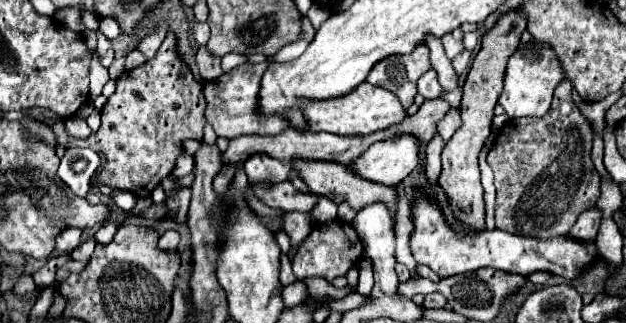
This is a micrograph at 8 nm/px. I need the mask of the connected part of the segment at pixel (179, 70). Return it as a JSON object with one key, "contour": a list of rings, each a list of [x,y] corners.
{"contour":[[[169,33],[165,41],[161,43],[157,55],[149,61],[145,61],[141,67],[133,71],[125,71],[117,81],[117,91],[107,99],[103,111],[101,111],[101,127],[97,133],[91,133],[87,139],[75,139],[65,131],[63,121],[57,121],[51,125],[51,131],[57,137],[57,143],[63,147],[91,147],[93,151],[103,151],[107,157],[105,169],[95,177],[95,183],[123,189],[133,193],[135,197],[149,197],[151,191],[171,175],[179,155],[183,153],[183,141],[185,139],[203,139],[203,127],[207,123],[205,119],[205,95],[201,83],[193,77],[191,69],[185,65],[185,61],[177,53],[177,37]]]}

